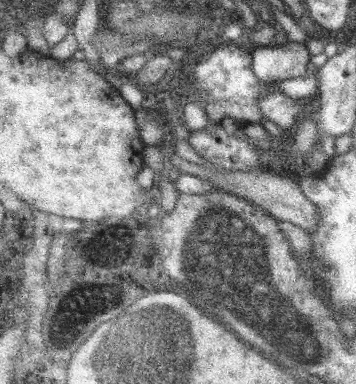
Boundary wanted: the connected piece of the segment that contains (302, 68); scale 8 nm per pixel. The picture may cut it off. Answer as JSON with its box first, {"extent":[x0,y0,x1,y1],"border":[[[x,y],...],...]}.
{"extent":[252,42,309,82],"border":[[[287,42],[274,48],[259,47],[252,54],[254,72],[262,82],[306,76],[309,55],[302,43]]]}

